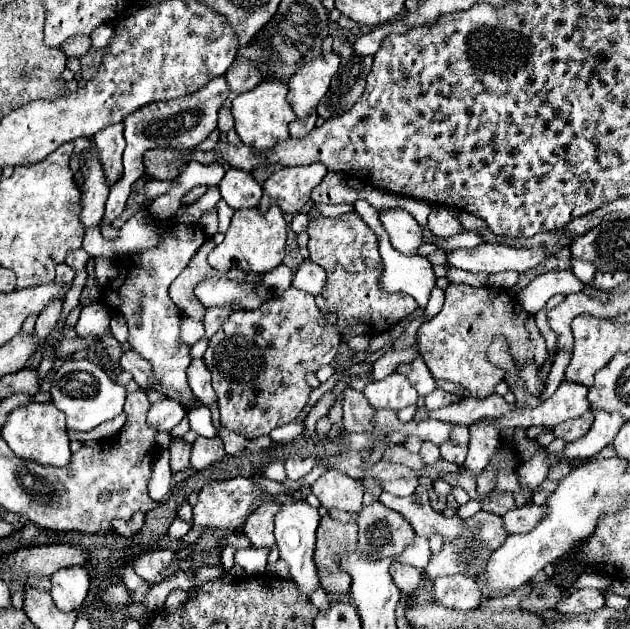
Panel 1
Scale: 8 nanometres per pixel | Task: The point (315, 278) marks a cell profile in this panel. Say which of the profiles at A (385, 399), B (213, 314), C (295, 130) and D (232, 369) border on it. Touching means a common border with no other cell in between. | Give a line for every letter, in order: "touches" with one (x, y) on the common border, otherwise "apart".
A: apart
B: apart
C: apart
D: touches (302, 290)

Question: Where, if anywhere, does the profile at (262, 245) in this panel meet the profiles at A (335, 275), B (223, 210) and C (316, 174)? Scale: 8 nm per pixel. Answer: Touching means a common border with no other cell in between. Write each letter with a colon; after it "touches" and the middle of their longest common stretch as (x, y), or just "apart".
A: apart
B: touches (230, 222)
C: touches (269, 207)

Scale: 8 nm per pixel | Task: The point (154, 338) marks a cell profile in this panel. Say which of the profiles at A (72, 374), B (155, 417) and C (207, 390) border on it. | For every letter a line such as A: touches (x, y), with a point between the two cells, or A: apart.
A: apart
B: touches (173, 399)
C: touches (187, 379)

